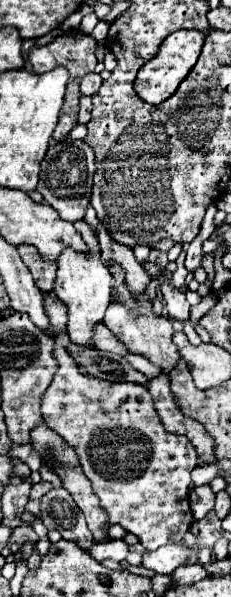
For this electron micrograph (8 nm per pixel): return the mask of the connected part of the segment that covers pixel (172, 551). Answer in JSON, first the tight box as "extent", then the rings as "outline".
{"extent":[142,544,190,574],"outline":[[[166,544],[154,552],[144,552],[142,566],[158,572],[158,574],[172,574],[176,566],[184,564],[190,550],[182,544]]]}

